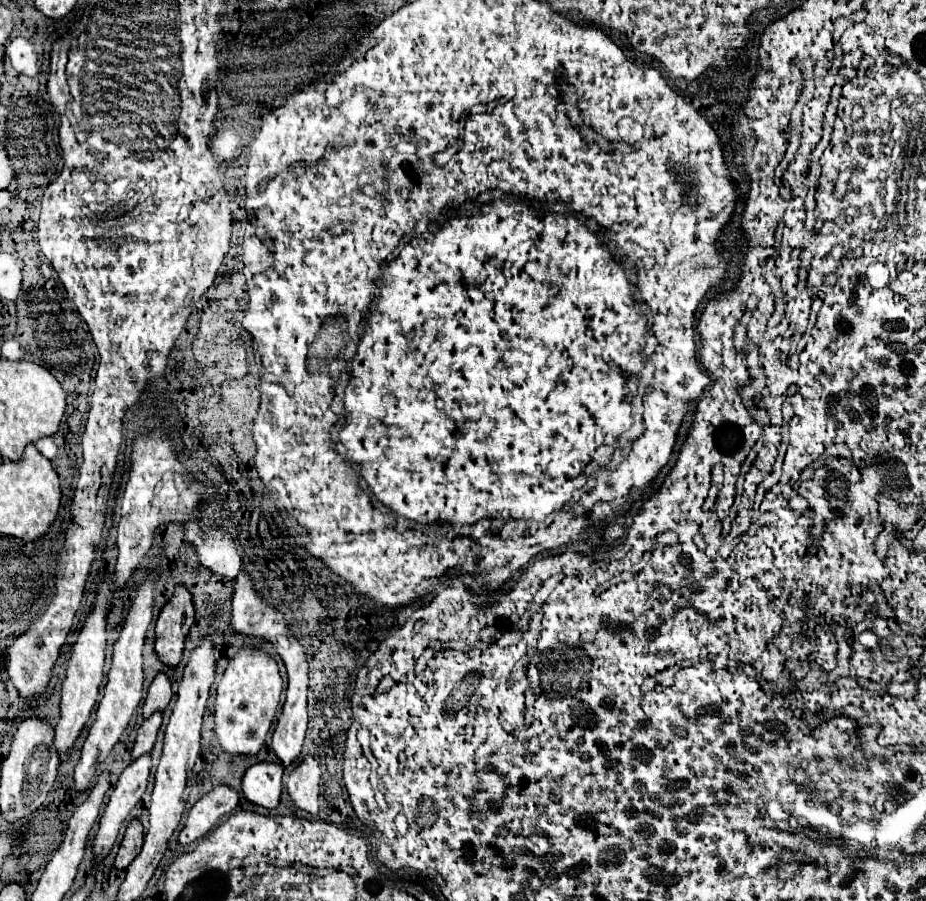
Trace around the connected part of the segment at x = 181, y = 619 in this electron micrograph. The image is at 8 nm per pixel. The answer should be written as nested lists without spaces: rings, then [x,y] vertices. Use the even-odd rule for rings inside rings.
[[[177,587],[171,601],[163,607],[155,627],[155,653],[167,667],[177,667],[183,657],[185,637],[195,623],[195,609],[185,587]]]

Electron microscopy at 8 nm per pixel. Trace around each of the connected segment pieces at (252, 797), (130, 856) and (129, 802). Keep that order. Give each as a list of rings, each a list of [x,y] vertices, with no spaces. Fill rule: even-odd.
[[[257,763],[243,775],[243,797],[259,807],[275,809],[281,799],[283,769],[277,763]]]
[[[133,819],[125,831],[125,837],[121,841],[121,847],[119,847],[119,853],[115,857],[115,867],[117,869],[125,869],[141,851],[141,845],[143,845],[143,825]]]
[[[145,755],[121,773],[117,785],[111,791],[111,799],[105,807],[105,813],[99,819],[99,831],[91,843],[93,859],[103,859],[109,855],[123,821],[129,817],[131,809],[141,801],[141,795],[145,793],[149,769],[151,757]]]

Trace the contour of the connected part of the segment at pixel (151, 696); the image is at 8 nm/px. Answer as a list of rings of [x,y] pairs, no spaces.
[[[159,673],[147,691],[147,699],[143,705],[143,719],[149,719],[157,711],[165,711],[165,707],[171,701],[171,695],[173,695],[171,681],[167,679],[167,675]]]

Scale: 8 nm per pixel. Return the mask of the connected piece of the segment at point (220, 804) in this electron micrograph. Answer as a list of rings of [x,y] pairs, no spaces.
[[[227,785],[215,787],[211,793],[201,797],[189,811],[185,829],[179,833],[179,845],[189,845],[199,837],[207,835],[221,817],[233,813],[239,805],[239,795]]]

